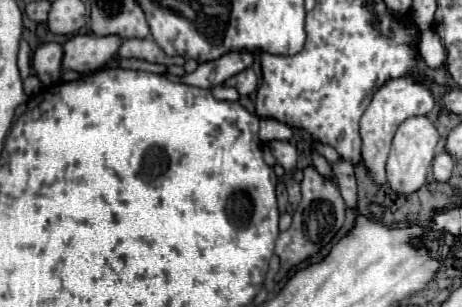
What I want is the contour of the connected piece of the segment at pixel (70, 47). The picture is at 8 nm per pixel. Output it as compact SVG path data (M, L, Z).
M73 35L63 45L63 67L77 73L99 71L119 49L121 37L97 37L97 35Z

